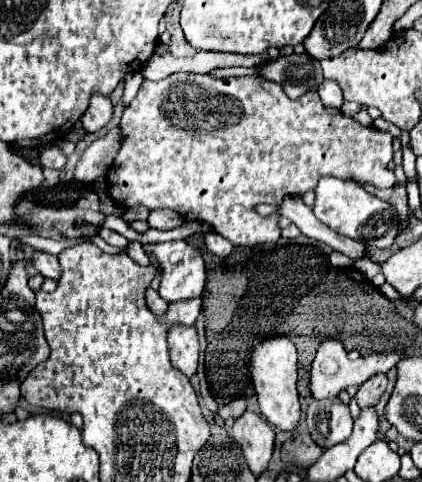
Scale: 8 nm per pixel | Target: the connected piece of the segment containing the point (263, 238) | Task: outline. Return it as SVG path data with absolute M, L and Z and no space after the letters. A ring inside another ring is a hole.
M177 72L171 74L169 78L163 78L159 82L151 82L151 80L143 80L137 96L133 98L133 102L125 108L123 118L121 118L121 130L123 130L123 146L107 174L107 182L109 182L109 192L113 196L113 200L123 206L123 208L135 208L135 206L145 206L149 210L157 210L157 208L171 208L175 212L179 212L183 216L183 220L189 222L205 222L211 224L221 236L229 238L235 246L257 246L257 244L265 244L265 242L275 242L281 236L281 230L277 226L279 216L273 216L273 222L269 218L263 218L255 212L255 206L265 202L265 204L281 204L281 200L285 196L293 196L293 194L305 194L307 190L315 190L317 182L321 176L335 176L335 178L343 178L343 180L363 180L369 182L377 188L391 188L395 184L395 176L393 170L387 168L387 164L393 160L393 136L389 132L377 130L373 126L363 128L361 124L357 124L353 118L341 114L341 110L335 108L327 108L323 106L323 102L319 100L317 92L309 92L303 94L297 100L291 100L285 96L285 92L281 90L281 86L273 86L273 82L257 82L253 76L243 76L243 78L211 78L207 74L195 74L195 72Z

